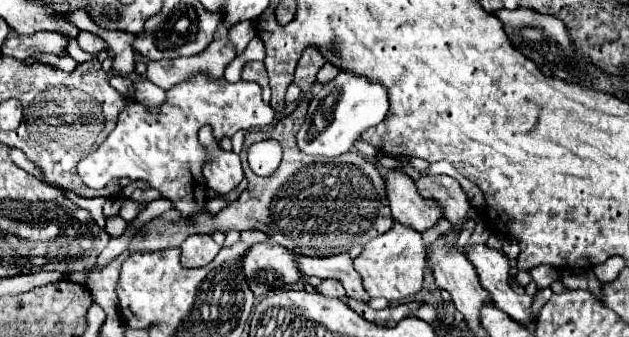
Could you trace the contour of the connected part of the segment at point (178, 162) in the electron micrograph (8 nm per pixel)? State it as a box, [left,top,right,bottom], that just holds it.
[77,74,275,222]

